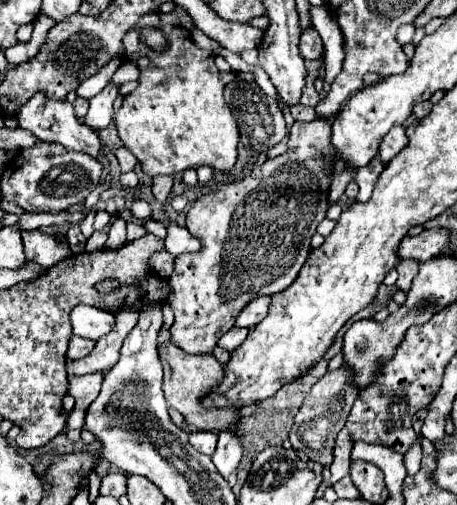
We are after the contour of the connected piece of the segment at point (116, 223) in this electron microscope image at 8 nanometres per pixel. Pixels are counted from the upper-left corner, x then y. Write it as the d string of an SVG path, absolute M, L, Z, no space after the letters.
M116 217L108 229L108 241L106 241L106 249L118 249L126 243L126 223L122 217Z

